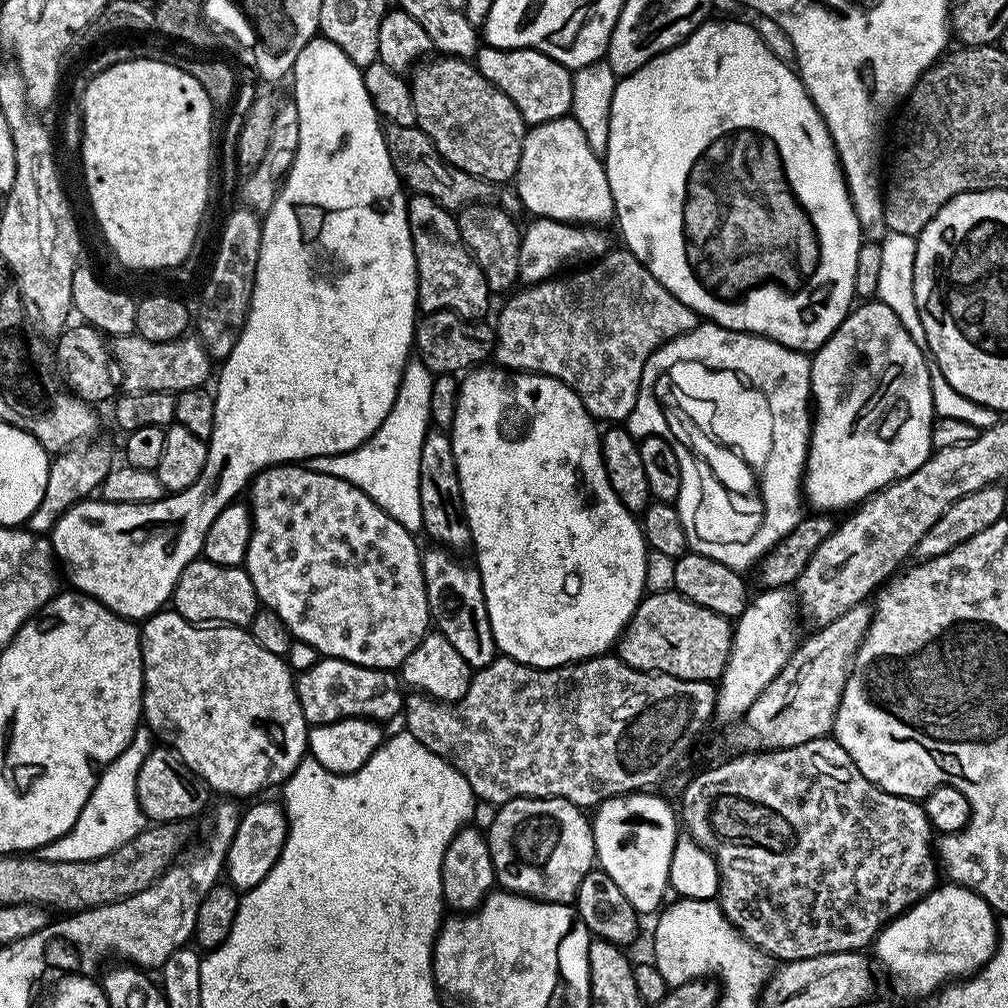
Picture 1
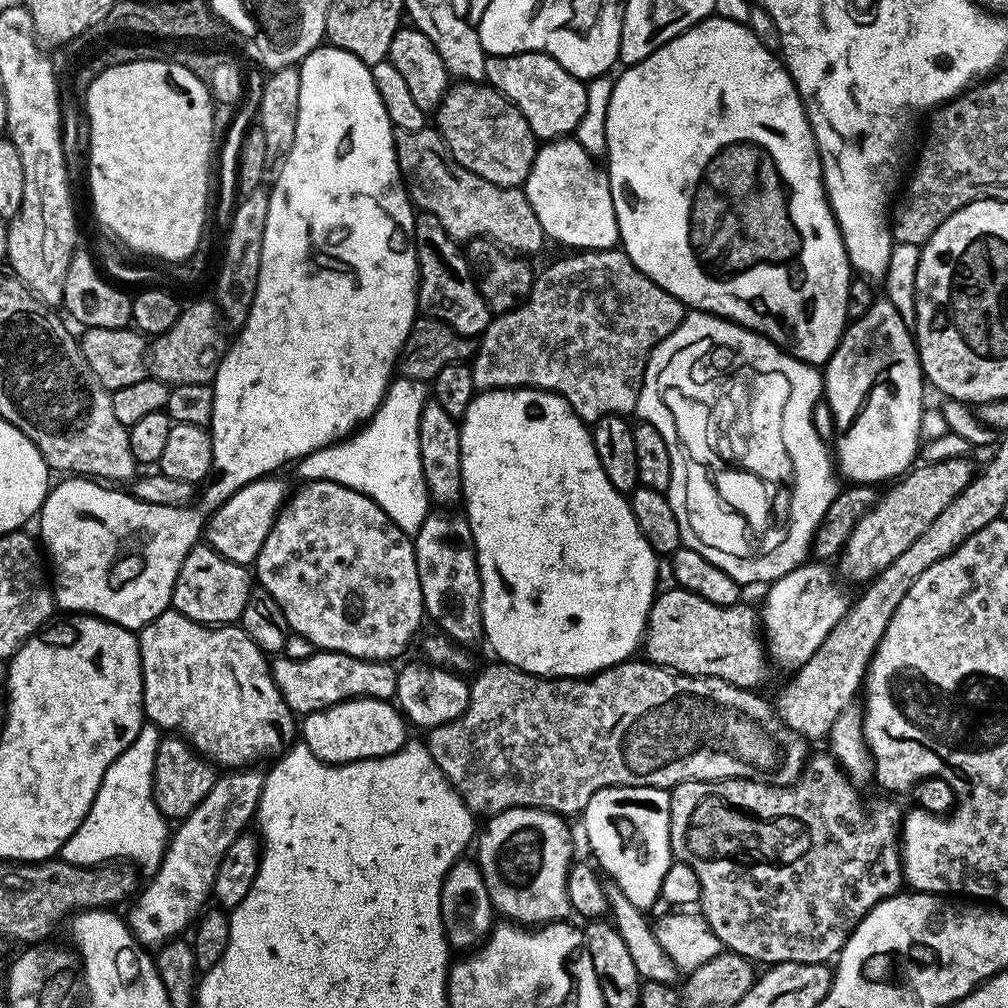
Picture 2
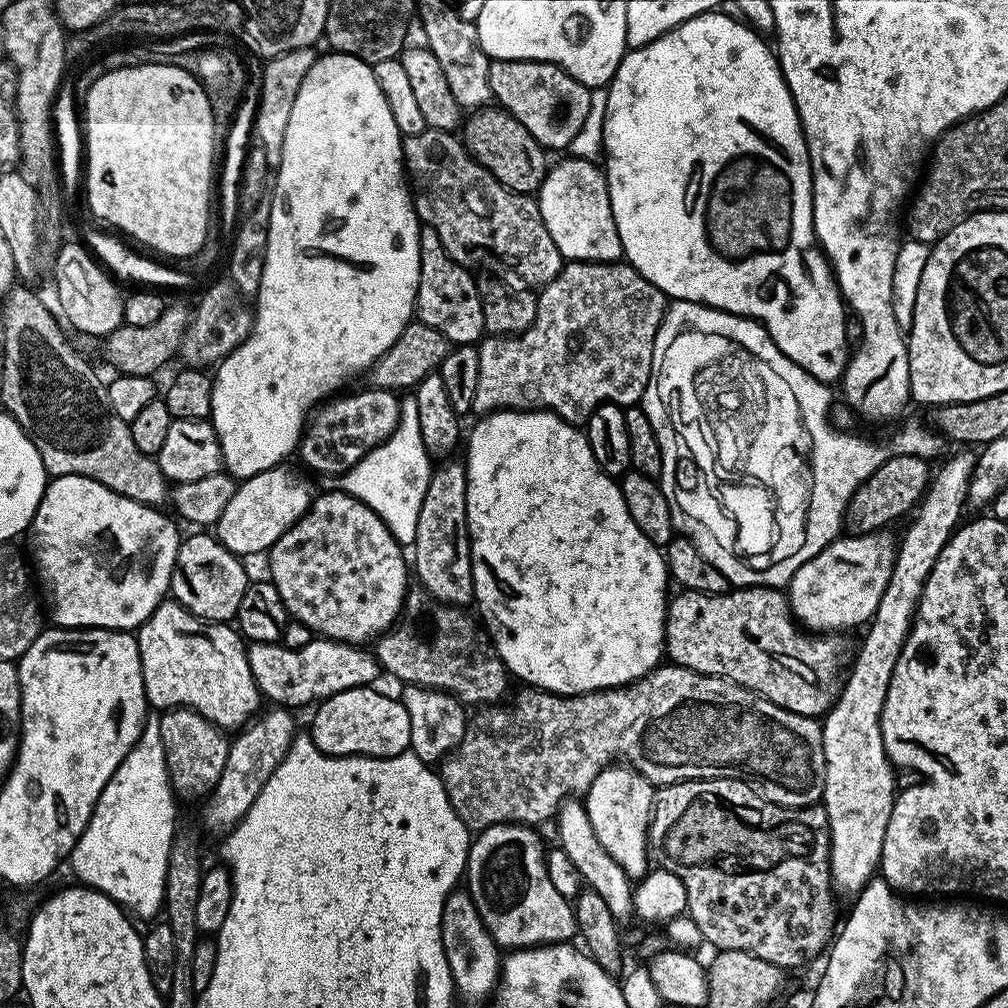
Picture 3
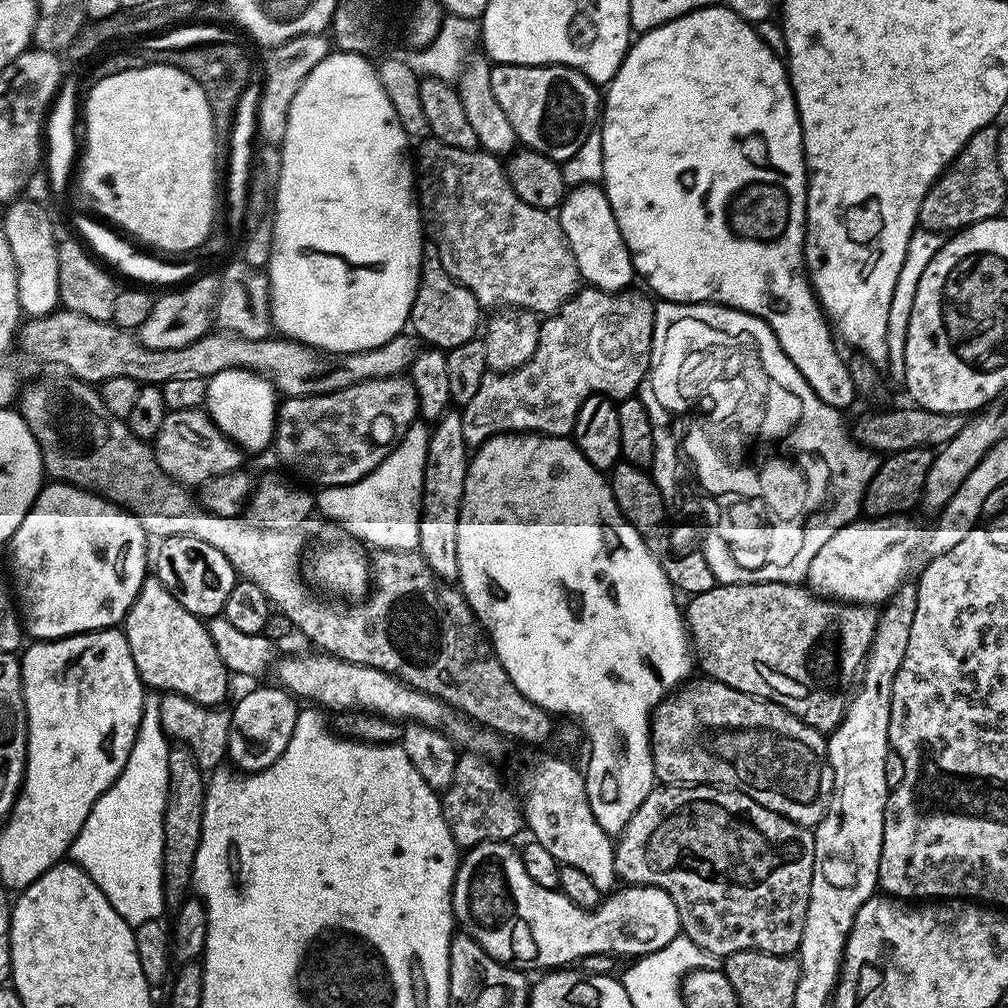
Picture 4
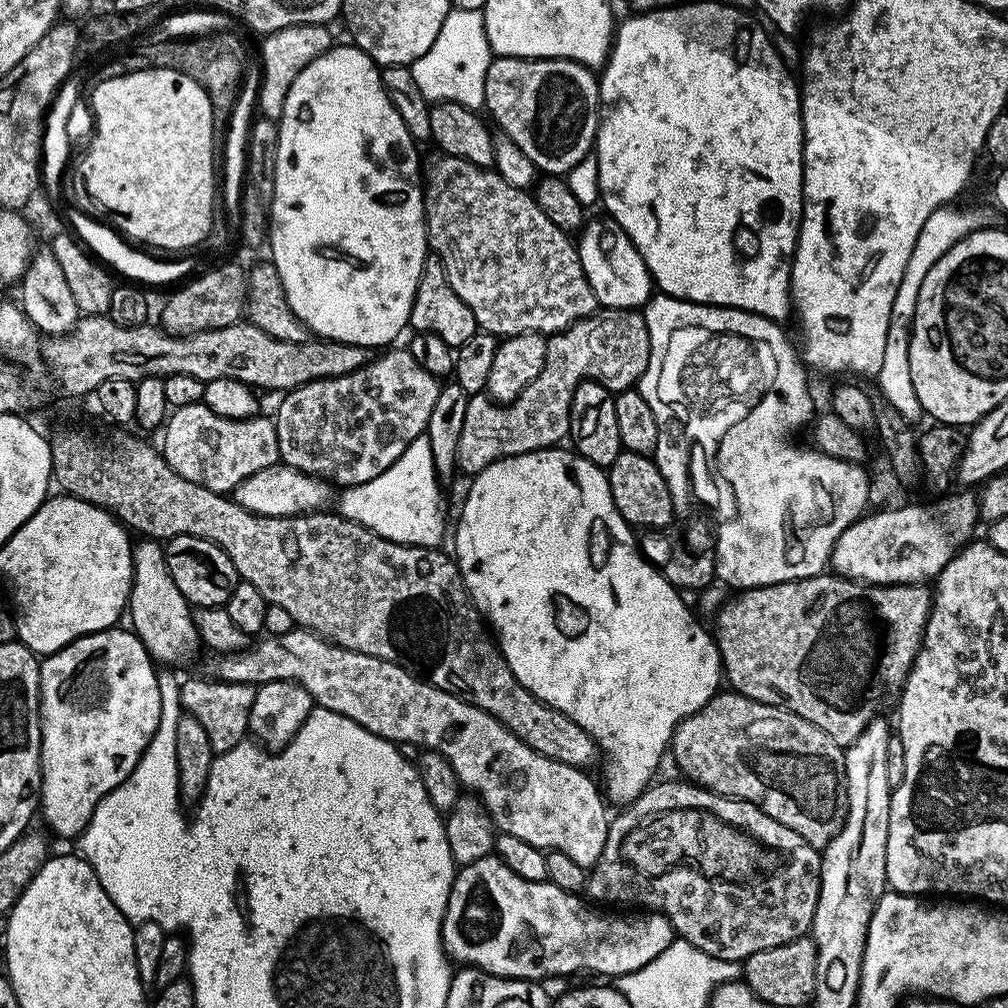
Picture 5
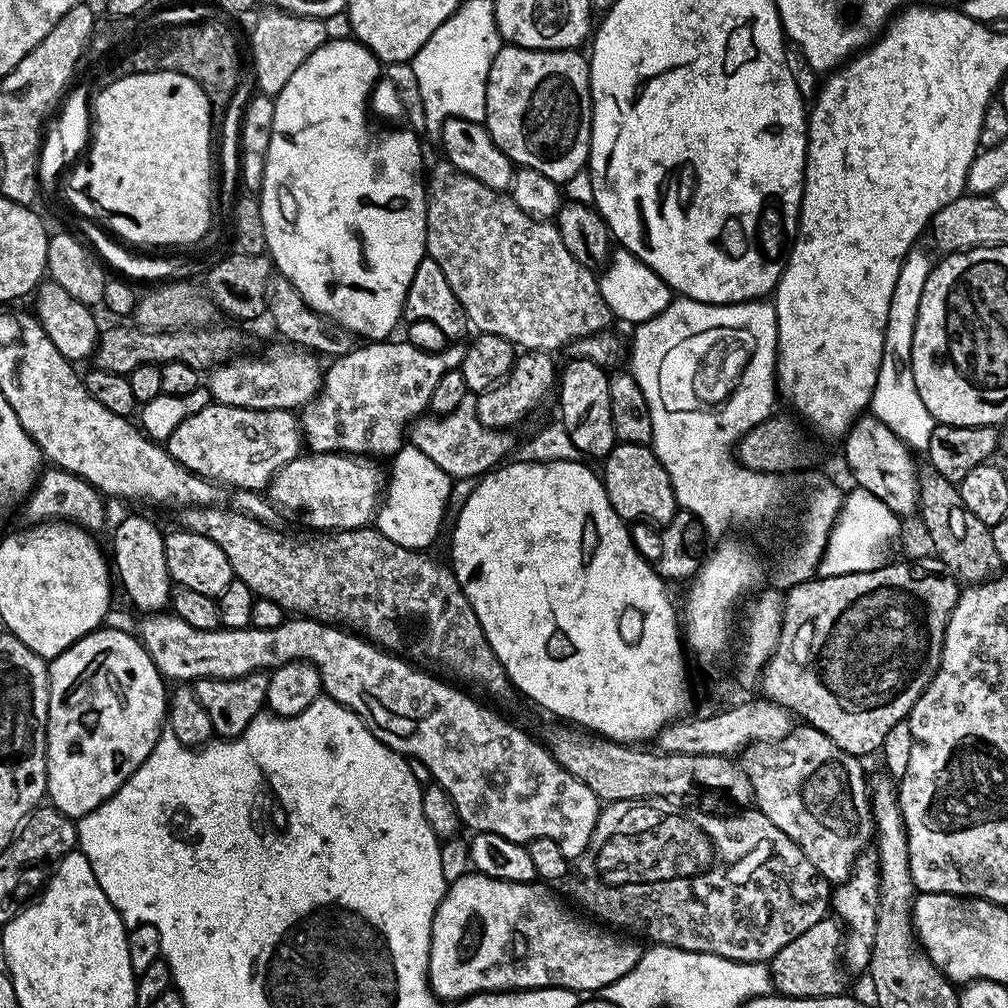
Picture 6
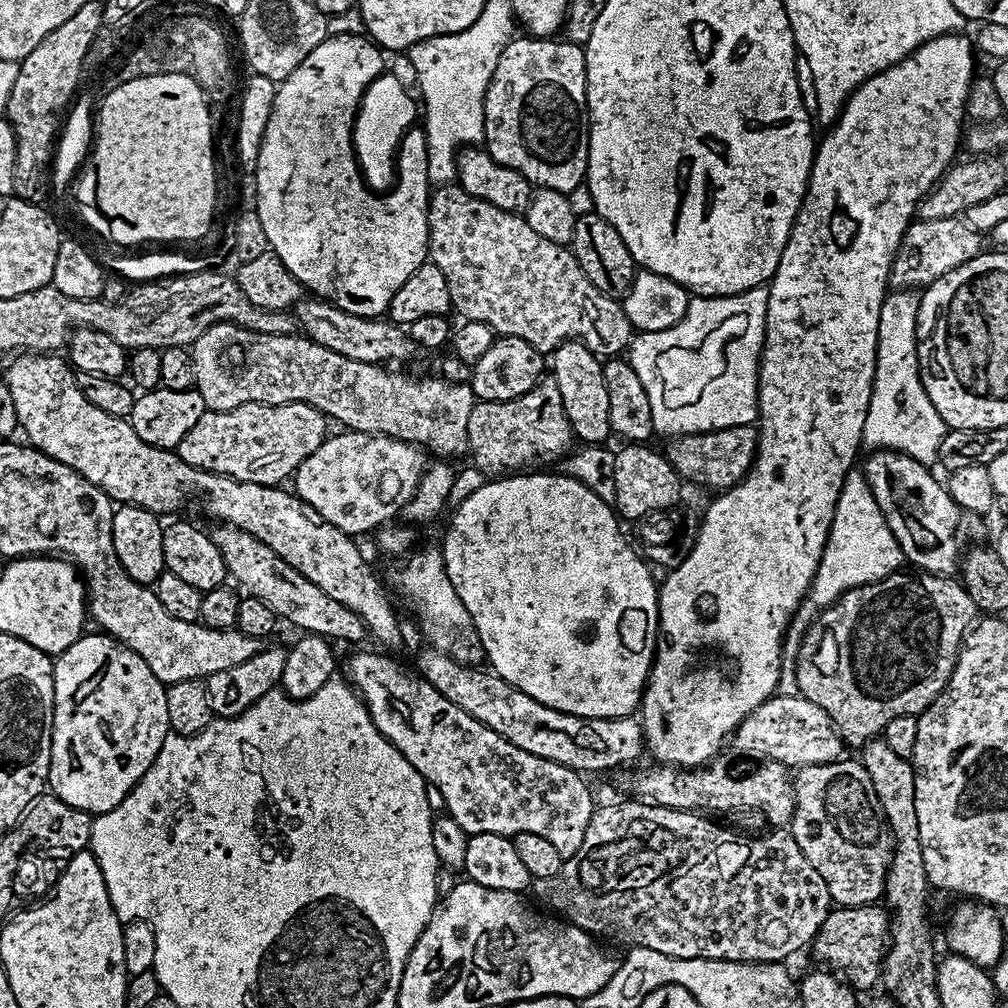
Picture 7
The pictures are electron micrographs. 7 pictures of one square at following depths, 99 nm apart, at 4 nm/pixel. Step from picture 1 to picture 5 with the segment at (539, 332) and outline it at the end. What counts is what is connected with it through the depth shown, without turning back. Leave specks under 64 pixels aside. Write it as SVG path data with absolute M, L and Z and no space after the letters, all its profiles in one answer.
M600 308L585 320L575 320L568 328L549 335L547 342L546 362L538 378L534 378L534 382L530 382L530 386L526 386L526 390L522 390L518 398L514 398L509 404L498 404L487 394L469 395L466 423L462 426L462 438L458 438L456 466L461 473L475 474L507 456L526 454L539 448L557 447L569 439L572 399L574 390L580 383L584 380L596 380L614 394L622 392L639 381L650 362L650 334L646 330L644 313L634 308Z

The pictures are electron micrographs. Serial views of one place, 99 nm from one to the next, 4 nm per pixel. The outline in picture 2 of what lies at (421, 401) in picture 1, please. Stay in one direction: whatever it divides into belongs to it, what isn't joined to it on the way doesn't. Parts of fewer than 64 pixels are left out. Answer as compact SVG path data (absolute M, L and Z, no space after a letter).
M397 375L372 419L351 438L314 450L295 461L301 481L325 480L369 496L403 532L414 534L430 511L428 487L424 484L422 458L418 454L418 422L430 399L425 381Z

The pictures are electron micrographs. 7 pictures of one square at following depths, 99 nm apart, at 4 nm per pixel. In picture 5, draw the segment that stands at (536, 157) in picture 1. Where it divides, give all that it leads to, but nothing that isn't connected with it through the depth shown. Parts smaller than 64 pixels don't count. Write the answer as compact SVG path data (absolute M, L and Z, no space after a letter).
M599 214L587 221L578 233L580 265L594 290L600 308L643 309L654 295L652 275L648 273L642 254L632 244L631 238L618 226L618 222L607 214Z

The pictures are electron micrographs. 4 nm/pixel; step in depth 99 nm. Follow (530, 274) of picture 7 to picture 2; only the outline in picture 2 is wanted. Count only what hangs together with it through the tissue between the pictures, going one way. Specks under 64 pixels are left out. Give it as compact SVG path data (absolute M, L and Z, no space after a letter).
M426 126L413 132L397 128L395 133L396 161L409 200L420 212L434 214L452 240L467 242L483 238L516 254L543 250L546 237L542 222L538 222L534 206L530 206L520 188L494 186L494 182L486 182L486 178L478 178L466 170L452 157L435 127Z

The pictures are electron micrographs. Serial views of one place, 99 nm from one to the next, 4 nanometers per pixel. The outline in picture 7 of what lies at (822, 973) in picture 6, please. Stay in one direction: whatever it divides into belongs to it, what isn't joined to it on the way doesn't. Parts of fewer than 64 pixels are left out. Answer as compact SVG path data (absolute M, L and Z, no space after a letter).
M879 903L853 908L833 907L812 939L810 951L824 964L844 972L843 979L857 993L881 983L884 953L890 943L890 916Z

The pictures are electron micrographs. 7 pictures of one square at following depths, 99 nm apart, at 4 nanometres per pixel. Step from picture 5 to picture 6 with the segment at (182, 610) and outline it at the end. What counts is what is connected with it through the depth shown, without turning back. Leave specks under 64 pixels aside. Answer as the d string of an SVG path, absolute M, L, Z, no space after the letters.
M128 516L116 528L116 533L112 536L112 548L116 551L116 560L114 556L114 572L118 577L118 584L124 587L124 592L128 595L128 600L136 608L141 608L141 613L156 614L161 611L160 608L169 603L170 593L174 587L173 581L168 574L166 566L166 550L164 549L165 533L160 532L160 528L152 520L147 520L144 516Z

